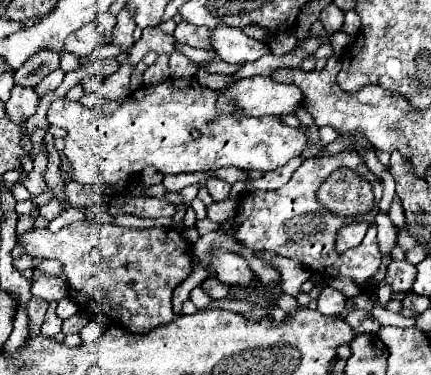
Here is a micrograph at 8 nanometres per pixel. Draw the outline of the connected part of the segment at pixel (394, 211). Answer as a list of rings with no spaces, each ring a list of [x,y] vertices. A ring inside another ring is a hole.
[[[395,197],[393,203],[391,203],[391,207],[389,207],[389,211],[387,211],[387,215],[389,215],[389,219],[391,219],[399,229],[403,229],[405,219],[403,219],[403,213],[399,211],[399,207],[401,207],[401,201],[399,201],[399,197]]]

